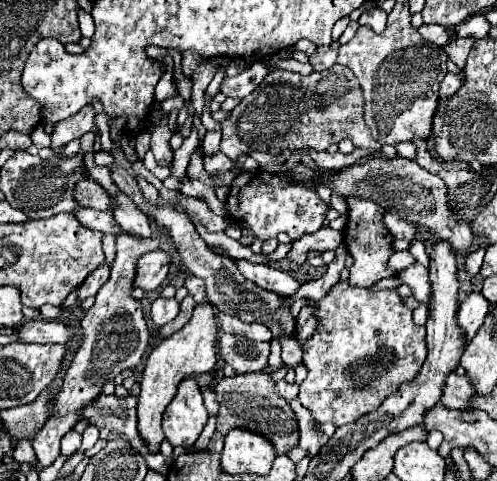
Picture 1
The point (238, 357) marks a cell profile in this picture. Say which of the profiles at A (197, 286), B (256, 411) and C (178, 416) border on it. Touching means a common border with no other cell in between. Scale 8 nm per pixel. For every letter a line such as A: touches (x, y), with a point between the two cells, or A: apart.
A: apart
B: touches (251, 372)
C: apart

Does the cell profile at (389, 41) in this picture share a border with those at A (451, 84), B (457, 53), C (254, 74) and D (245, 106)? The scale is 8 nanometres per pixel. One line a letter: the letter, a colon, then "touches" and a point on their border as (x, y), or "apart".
A: touches (439, 85)
B: touches (445, 52)
C: apart
D: touches (362, 96)

